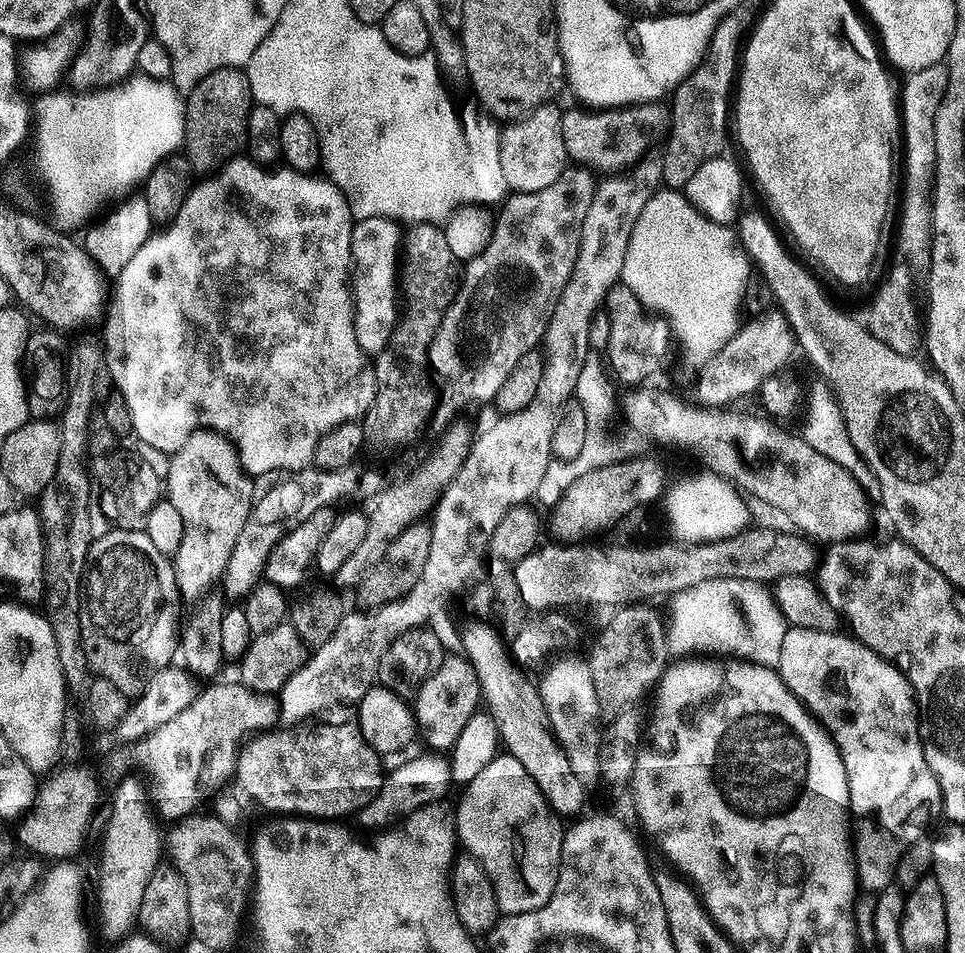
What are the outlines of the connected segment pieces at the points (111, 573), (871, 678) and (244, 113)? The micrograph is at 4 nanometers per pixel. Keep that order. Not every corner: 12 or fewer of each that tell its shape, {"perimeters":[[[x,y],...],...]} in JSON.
{"perimeters":[[[139,528],[93,539],[89,673],[139,697],[173,663],[182,597]],[[836,630],[776,668],[840,751],[863,891],[941,807],[912,687]],[[219,68],[184,100],[182,152],[211,174],[245,147],[248,77]]]}

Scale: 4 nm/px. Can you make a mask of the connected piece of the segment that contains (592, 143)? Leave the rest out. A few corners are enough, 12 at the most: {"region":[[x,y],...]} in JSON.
{"region":[[660,102],[562,115],[569,161],[623,174],[670,120]]}

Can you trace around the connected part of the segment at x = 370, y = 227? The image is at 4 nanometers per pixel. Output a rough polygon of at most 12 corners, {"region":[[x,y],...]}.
{"region":[[391,216],[352,226],[354,334],[365,357],[398,323]]}

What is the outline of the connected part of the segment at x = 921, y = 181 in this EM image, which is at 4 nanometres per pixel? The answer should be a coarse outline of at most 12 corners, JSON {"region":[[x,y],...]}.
{"region":[[948,65],[907,73],[898,96],[904,201],[896,252],[932,263],[934,122]]}

